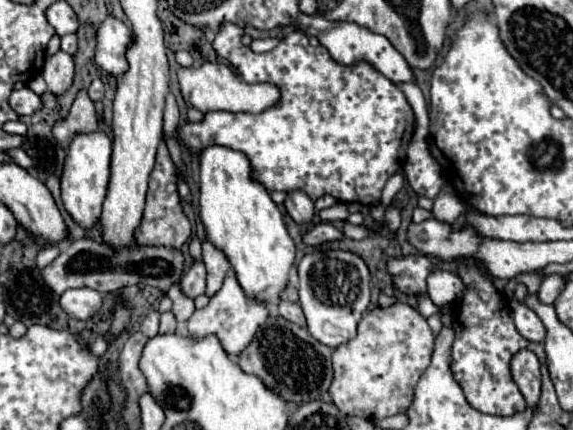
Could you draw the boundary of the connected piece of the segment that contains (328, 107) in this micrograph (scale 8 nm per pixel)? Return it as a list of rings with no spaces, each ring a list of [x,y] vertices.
[[[223,24],[213,40],[215,52],[233,64],[245,82],[271,82],[281,90],[279,106],[265,110],[261,114],[233,114],[233,112],[205,112],[201,122],[185,122],[177,130],[179,142],[189,148],[197,158],[203,146],[219,142],[219,146],[235,146],[251,158],[255,166],[255,178],[267,186],[269,192],[289,192],[303,190],[311,200],[319,196],[333,196],[339,202],[359,202],[375,204],[381,198],[381,190],[389,176],[401,168],[407,152],[405,132],[415,126],[413,110],[403,96],[403,92],[373,66],[361,62],[353,68],[339,66],[325,46],[313,48],[307,36],[299,30],[287,34],[271,52],[257,54],[241,42],[239,26]]]

